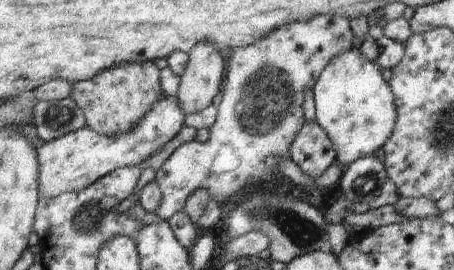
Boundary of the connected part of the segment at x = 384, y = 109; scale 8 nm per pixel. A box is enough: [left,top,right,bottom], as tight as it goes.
[313,49,397,168]

